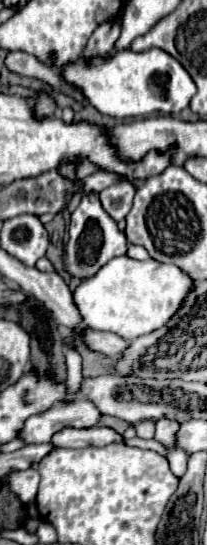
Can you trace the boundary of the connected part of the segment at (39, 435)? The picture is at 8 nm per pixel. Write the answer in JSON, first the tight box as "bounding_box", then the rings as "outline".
{"bounding_box":[19,399,101,443],"outline":[[[77,399],[69,405],[55,405],[39,417],[29,417],[19,437],[27,443],[47,443],[63,429],[89,429],[99,425],[99,419],[101,411],[91,401]]]}

